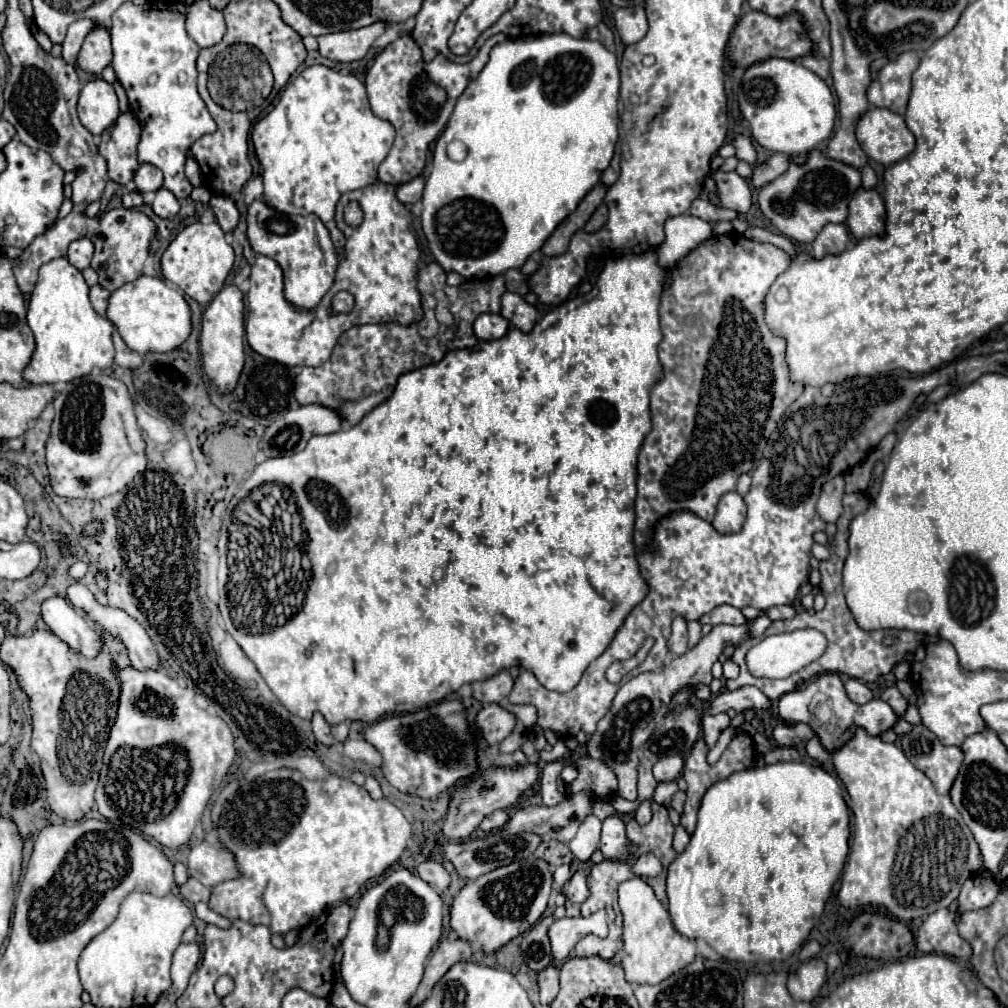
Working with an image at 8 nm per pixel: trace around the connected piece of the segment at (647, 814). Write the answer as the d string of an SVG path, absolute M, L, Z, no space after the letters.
M645 800L645 802L641 802L639 804L639 808L635 810L635 820L637 820L637 824L647 824L649 820L651 820L651 802L649 800Z

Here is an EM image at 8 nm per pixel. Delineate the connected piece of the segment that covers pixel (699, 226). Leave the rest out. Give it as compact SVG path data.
M691 214L669 218L665 222L665 242L657 248L659 266L675 266L683 256L712 235L712 224Z

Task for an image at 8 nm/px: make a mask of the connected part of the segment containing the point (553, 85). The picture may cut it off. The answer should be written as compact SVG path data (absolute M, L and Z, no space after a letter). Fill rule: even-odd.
M541 34L527 40L505 40L497 44L491 52L489 62L481 70L481 74L469 84L469 88L461 94L461 100L457 100L455 110L447 122L447 128L439 136L435 150L433 150L433 170L425 182L423 190L423 214L421 224L425 238L429 242L429 250L439 262L439 266L445 272L457 272L463 278L483 278L483 276L499 276L511 268L521 268L525 260L543 246L543 242L551 236L551 232L557 228L569 212L577 208L577 204L583 200L583 196L601 180L603 170L609 166L615 142L619 136L619 114L617 114L617 100L619 100L619 66L615 54L611 54L601 42L595 40L577 40L569 34ZM451 140L465 142L469 154L463 162L453 162L447 156L447 144Z

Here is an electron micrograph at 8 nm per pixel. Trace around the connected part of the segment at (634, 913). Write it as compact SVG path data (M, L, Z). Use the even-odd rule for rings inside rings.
M639 876L619 886L619 908L623 912L623 958L621 966L631 984L659 984L685 964L695 960L695 944L681 936L669 918L667 908L657 900L653 888ZM647 932L657 932L657 940Z

